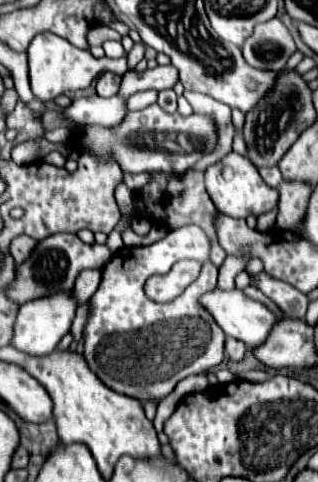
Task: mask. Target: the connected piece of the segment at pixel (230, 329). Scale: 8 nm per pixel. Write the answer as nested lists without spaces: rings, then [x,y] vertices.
[[[213,289],[209,293],[203,293],[199,297],[201,305],[211,313],[211,317],[217,321],[217,325],[223,329],[223,333],[227,337],[235,337],[239,341],[243,341],[247,347],[257,347],[261,345],[271,327],[277,323],[277,317],[259,301],[253,301],[251,297],[247,297],[243,291],[239,289],[231,289],[231,291],[223,291],[223,289]]]

